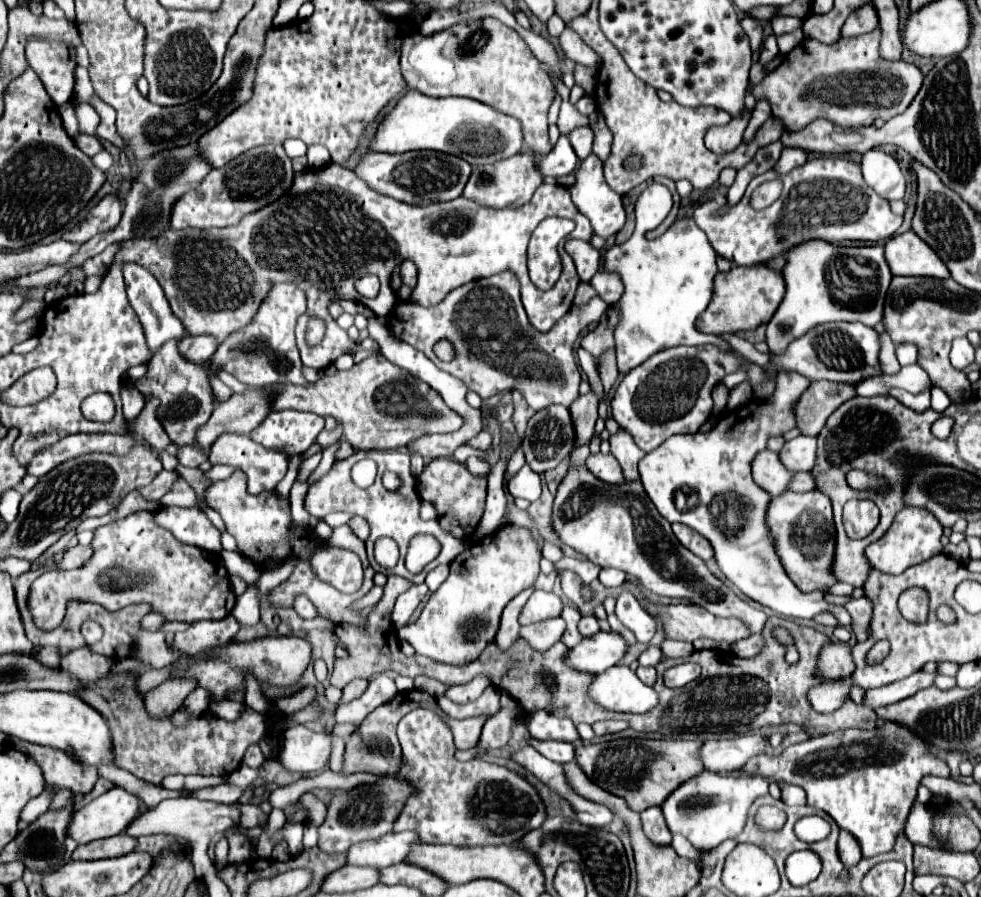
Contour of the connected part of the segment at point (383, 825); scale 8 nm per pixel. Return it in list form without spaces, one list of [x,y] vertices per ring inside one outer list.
[[[387,776],[385,780],[373,784],[373,786],[361,786],[349,792],[343,792],[335,796],[335,800],[329,804],[327,818],[319,826],[319,842],[317,846],[323,852],[347,852],[347,848],[355,842],[373,840],[379,836],[385,836],[393,830],[393,822],[401,812],[401,806],[405,804],[411,788],[405,780],[397,780],[393,776]]]

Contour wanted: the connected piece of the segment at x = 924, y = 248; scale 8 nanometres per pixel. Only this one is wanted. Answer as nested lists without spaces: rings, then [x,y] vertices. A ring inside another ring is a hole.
[[[897,234],[885,244],[885,260],[893,276],[933,276],[949,278],[949,270],[939,256],[915,234]]]

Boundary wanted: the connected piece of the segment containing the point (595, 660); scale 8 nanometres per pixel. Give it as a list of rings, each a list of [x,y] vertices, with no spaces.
[[[597,632],[591,638],[583,638],[581,644],[567,650],[563,662],[579,672],[601,674],[615,666],[627,652],[625,640],[615,632]]]

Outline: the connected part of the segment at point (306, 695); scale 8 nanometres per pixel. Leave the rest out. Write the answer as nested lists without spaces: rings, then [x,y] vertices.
[[[305,688],[305,690],[301,690],[299,694],[295,694],[295,696],[291,696],[291,698],[279,700],[275,706],[277,706],[281,712],[289,714],[289,712],[297,712],[297,710],[305,708],[313,698],[315,698],[315,690],[313,690],[313,688]]]

